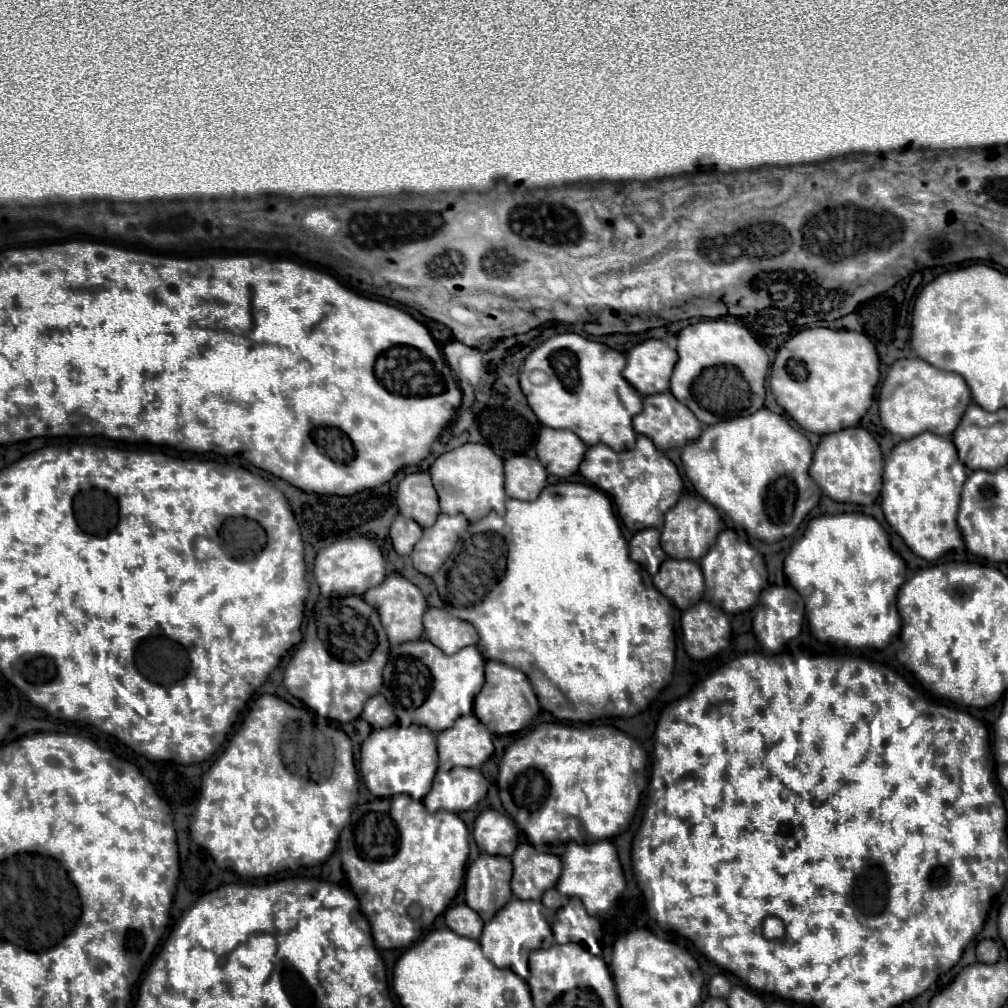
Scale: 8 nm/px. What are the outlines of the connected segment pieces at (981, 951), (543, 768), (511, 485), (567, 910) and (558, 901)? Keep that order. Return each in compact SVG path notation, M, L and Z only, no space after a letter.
M980 940L976 946L976 956L978 956L978 962L992 964L998 960L998 946L994 944L994 940Z
M540 724L506 748L498 772L504 810L534 846L614 838L630 826L647 783L646 752L609 725Z
M512 456L504 462L506 494L516 500L532 500L544 490L548 472L544 466L528 456Z
M578 898L568 900L568 904L556 912L552 932L558 944L576 942L587 948L590 953L602 955L600 940L603 932L600 920L590 916Z
M552 888L552 890L546 890L546 892L544 892L544 896L542 896L542 904L544 904L548 910L556 912L556 910L564 904L564 898L560 896L560 892L558 892L556 888Z

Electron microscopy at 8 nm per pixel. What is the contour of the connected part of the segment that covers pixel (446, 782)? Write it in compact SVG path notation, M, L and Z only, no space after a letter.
M452 768L448 772L438 770L432 790L422 800L428 812L448 810L464 812L478 804L488 792L488 780L482 772L472 768Z

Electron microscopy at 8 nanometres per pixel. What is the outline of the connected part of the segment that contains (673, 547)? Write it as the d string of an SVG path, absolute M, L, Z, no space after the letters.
M684 494L678 504L668 510L666 520L664 520L664 528L662 528L662 550L670 556L670 558L686 558L686 560L700 560L716 542L718 532L722 530L722 520L718 510L710 504L704 502L704 498L694 496L694 494Z

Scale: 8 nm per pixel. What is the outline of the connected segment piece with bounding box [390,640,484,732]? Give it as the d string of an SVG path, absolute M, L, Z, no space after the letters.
M416 640L392 648L390 654L392 658L416 658L416 662L424 662L424 670L432 674L432 694L428 694L428 698L424 698L424 702L420 702L416 710L400 710L400 706L394 706L394 712L402 726L422 724L432 732L440 732L448 730L448 726L452 726L456 718L472 712L474 698L484 684L484 658L476 646L466 646L460 652L448 656L440 648L432 646L428 640Z

